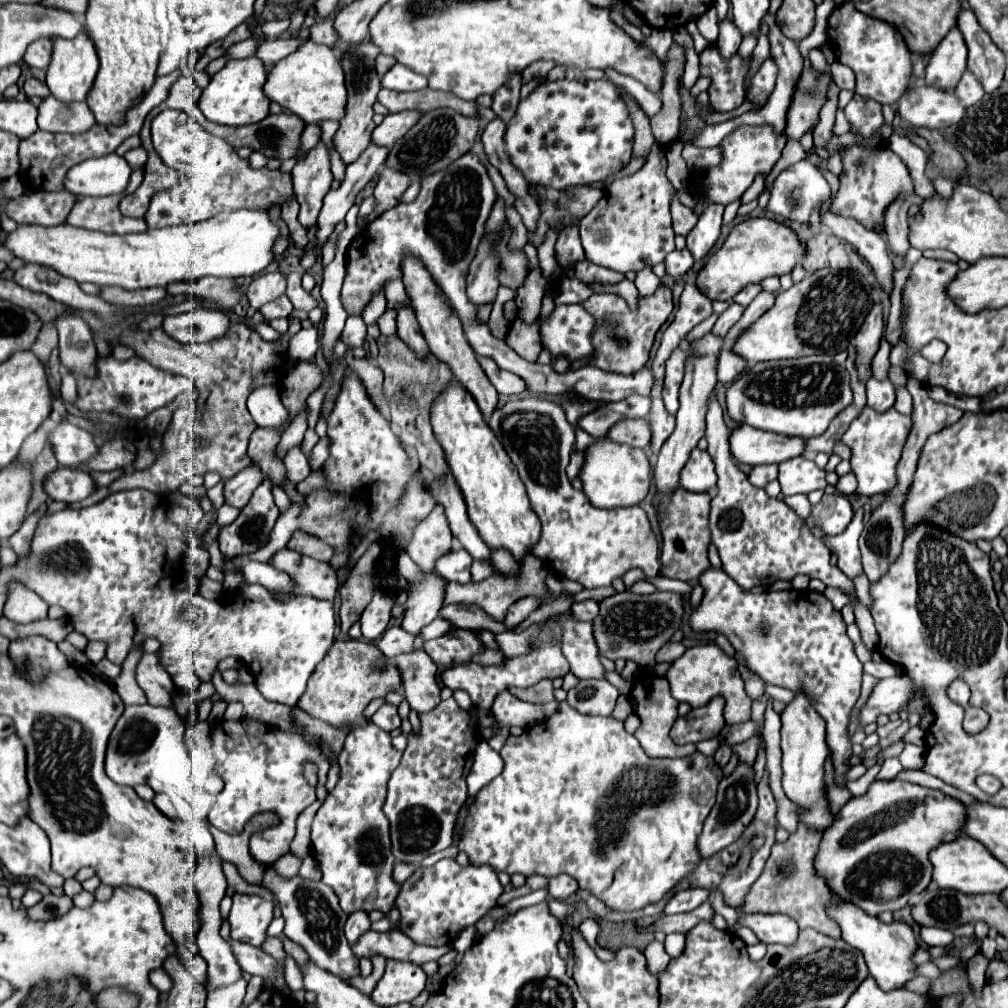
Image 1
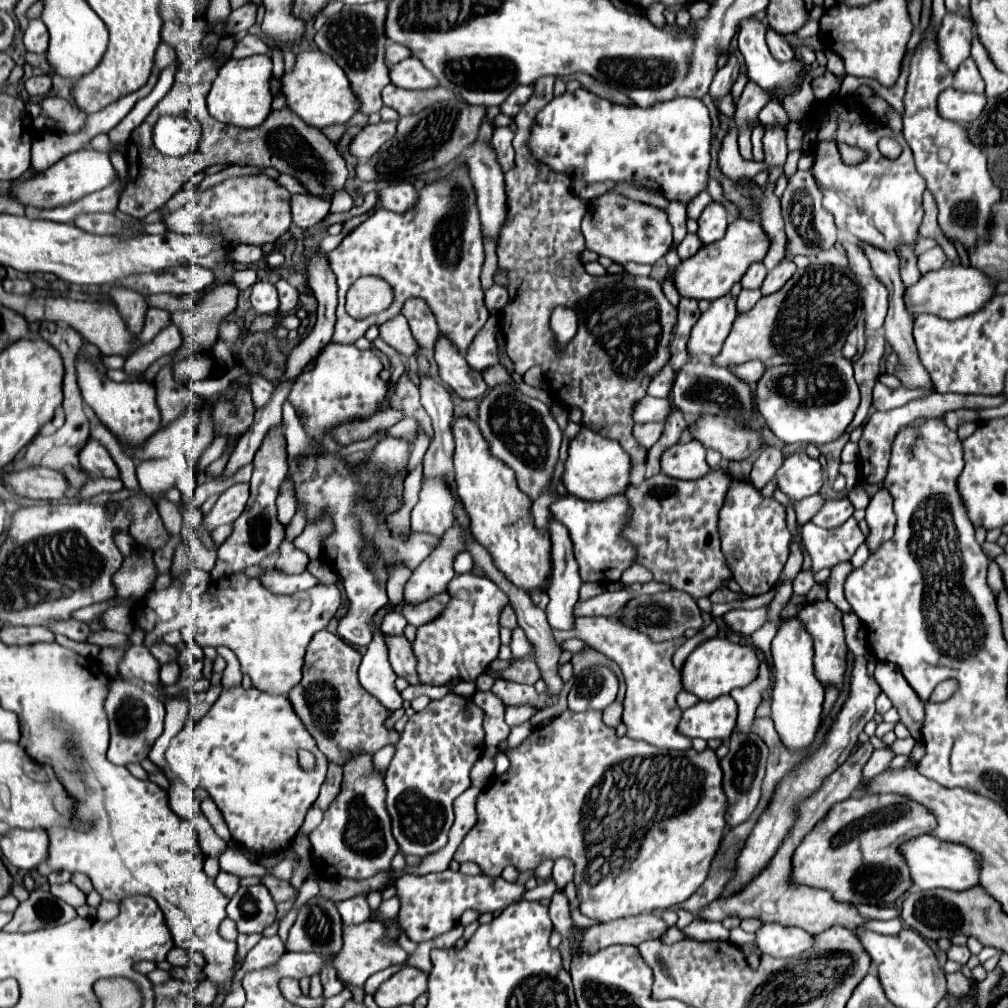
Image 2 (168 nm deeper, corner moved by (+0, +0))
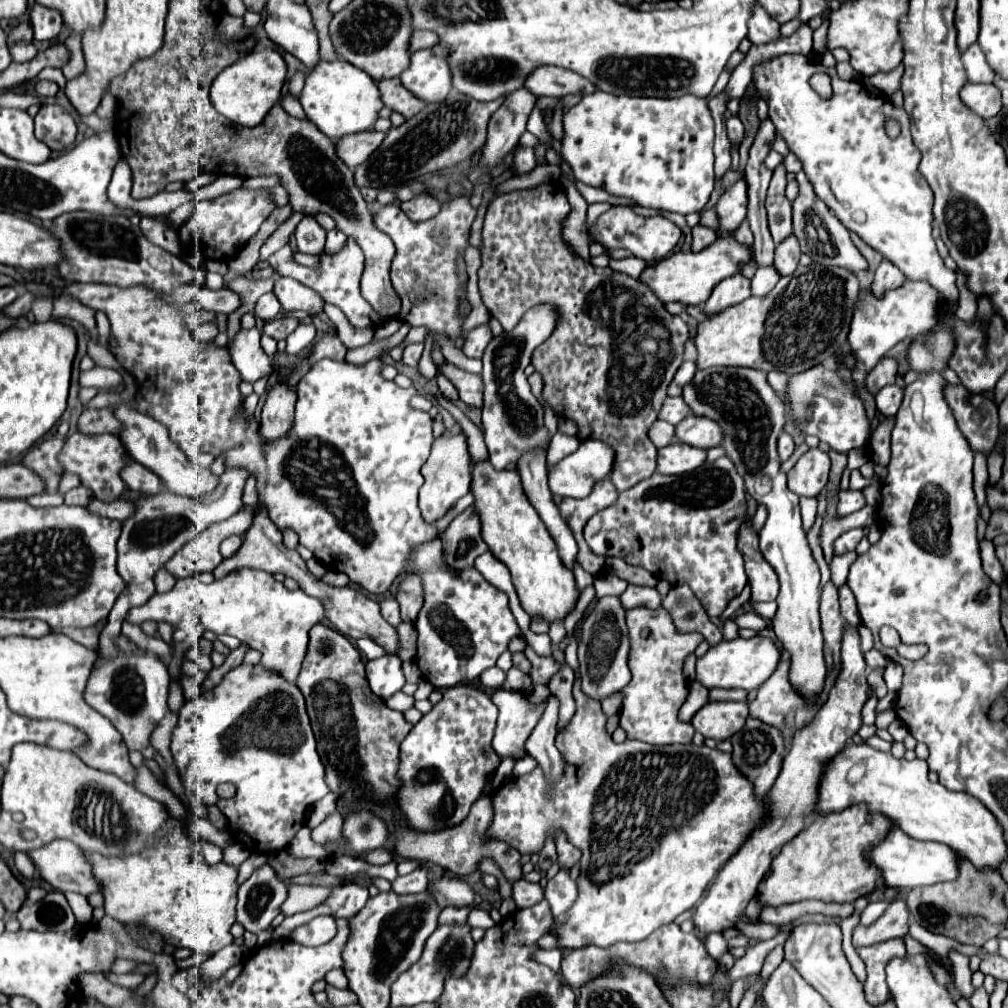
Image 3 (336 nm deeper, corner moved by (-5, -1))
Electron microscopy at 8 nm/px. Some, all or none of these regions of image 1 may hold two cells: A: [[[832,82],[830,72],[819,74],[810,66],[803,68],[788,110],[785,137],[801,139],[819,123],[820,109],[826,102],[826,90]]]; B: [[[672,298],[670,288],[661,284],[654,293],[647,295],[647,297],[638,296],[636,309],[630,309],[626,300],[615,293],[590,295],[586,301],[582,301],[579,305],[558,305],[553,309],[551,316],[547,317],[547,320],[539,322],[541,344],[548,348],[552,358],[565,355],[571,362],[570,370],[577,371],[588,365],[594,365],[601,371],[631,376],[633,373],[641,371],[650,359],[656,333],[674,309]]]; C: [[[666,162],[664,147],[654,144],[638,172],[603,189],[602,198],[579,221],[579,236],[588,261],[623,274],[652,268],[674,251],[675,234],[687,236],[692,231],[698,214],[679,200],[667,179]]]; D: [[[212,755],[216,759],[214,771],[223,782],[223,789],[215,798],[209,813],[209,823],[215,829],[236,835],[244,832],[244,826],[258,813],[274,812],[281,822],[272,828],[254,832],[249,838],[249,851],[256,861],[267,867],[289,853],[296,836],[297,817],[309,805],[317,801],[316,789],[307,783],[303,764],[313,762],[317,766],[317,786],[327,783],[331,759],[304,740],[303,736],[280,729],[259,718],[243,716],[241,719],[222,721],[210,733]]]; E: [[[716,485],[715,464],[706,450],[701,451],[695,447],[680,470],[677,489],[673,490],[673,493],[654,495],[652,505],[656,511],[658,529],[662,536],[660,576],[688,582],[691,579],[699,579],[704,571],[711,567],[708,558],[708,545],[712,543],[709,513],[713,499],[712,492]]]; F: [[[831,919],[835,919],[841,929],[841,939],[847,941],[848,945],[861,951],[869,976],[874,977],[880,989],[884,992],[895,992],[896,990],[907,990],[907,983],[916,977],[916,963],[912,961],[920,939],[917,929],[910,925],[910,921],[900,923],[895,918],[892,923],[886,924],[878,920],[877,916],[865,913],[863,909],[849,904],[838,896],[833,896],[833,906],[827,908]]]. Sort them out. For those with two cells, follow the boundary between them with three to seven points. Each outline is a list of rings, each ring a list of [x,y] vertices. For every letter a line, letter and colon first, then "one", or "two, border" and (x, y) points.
A: one
B: two, border (579, 305), (594, 322), (590, 333), (592, 352), (590, 356), (570, 361)
C: two, border (675, 191), (670, 197), (669, 204), (671, 227), (675, 233)
D: one
E: two, border (678, 486), (693, 492), (705, 490), (711, 492)
F: one

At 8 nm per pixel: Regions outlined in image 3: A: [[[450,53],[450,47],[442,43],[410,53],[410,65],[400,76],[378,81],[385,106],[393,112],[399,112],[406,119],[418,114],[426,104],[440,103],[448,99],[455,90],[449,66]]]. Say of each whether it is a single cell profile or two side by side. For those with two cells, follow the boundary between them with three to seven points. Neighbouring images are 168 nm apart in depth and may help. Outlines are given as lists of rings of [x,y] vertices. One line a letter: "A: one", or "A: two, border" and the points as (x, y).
A: two, border (398, 76), (400, 83), (406, 89), (426, 103)

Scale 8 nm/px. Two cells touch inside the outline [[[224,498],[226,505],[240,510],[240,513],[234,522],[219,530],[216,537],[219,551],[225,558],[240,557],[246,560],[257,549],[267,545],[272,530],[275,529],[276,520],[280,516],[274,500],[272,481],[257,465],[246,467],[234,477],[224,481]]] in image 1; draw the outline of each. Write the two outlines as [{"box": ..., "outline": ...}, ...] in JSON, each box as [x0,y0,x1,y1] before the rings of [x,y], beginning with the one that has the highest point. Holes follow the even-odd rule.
[{"box":[224,466,265,510],"outline":[[[255,466],[246,467],[234,477],[224,481],[225,504],[242,510],[252,498],[257,486],[265,479],[265,473]]]},{"box":[216,476,280,559],"outline":[[[265,476],[265,479],[255,489],[248,504],[240,510],[237,519],[219,530],[219,535],[216,538],[221,555],[228,559],[235,557],[248,559],[249,555],[256,552],[257,549],[264,548],[264,545],[267,545],[279,516],[280,511],[274,500],[272,481],[268,476]]]}]

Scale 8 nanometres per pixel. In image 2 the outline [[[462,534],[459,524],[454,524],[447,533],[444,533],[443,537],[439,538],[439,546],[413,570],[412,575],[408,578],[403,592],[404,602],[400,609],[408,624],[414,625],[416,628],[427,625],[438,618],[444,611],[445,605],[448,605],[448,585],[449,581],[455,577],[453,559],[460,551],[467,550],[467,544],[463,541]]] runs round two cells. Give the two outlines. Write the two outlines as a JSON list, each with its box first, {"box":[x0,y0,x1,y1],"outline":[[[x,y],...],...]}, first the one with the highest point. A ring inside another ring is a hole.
[{"box":[403,524,467,606],"outline":[[[454,524],[443,537],[439,538],[439,546],[408,578],[403,592],[403,604],[415,606],[439,593],[448,592],[449,581],[455,577],[453,559],[460,551],[467,550],[462,534],[459,524]]]},{"box":[400,592,448,628],"outline":[[[448,592],[439,593],[435,597],[428,598],[428,601],[415,606],[403,604],[400,612],[402,612],[402,616],[408,621],[408,624],[414,625],[417,628],[421,625],[427,625],[438,618],[448,603]]]}]

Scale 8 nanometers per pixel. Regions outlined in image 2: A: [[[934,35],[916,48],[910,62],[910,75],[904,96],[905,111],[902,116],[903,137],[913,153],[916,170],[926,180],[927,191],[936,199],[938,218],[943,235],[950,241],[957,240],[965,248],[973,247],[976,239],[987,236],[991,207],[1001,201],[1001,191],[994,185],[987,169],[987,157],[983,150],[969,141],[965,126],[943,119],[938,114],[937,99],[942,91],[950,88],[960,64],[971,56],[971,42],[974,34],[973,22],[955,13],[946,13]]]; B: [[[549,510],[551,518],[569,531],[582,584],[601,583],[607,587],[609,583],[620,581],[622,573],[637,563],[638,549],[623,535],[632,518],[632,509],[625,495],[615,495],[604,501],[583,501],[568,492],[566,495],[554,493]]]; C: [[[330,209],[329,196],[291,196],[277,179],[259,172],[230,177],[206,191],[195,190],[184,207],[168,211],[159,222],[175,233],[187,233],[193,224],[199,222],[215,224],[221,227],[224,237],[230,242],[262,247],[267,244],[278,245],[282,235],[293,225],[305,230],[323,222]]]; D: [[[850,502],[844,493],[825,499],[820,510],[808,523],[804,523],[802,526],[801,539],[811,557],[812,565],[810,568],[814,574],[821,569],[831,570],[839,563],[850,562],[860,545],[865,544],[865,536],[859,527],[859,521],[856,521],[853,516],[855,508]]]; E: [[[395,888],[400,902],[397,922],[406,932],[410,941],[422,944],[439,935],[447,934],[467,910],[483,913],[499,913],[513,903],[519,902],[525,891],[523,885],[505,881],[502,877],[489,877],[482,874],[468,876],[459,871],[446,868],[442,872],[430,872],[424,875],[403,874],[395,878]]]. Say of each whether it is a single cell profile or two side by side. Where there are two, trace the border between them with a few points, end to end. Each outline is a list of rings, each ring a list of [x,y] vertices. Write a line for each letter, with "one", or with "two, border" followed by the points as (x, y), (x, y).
A: two, border (933, 35), (941, 61), (954, 72)
B: one
C: two, border (291, 196), (291, 218), (294, 224)
D: two, border (853, 516), (832, 528), (823, 528), (810, 521)
E: one

